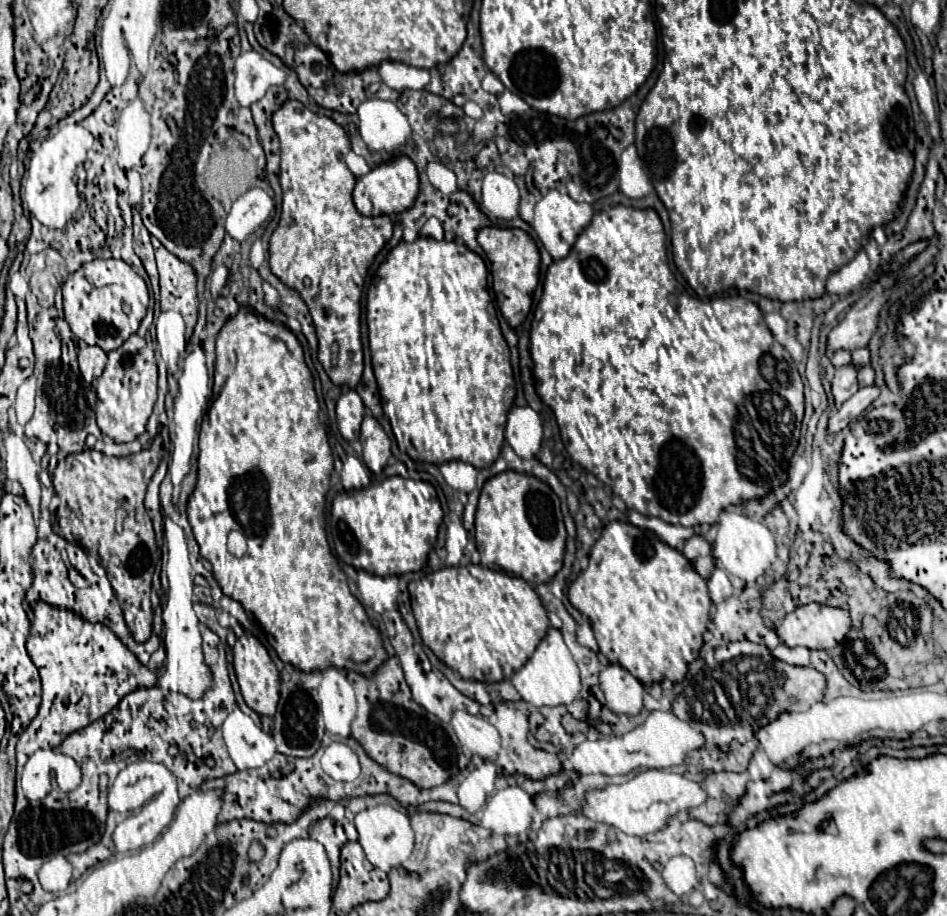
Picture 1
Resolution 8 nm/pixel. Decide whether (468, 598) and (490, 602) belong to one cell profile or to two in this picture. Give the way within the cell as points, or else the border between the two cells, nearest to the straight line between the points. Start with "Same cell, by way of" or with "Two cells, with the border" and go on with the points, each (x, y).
Same cell, by way of (479, 605)

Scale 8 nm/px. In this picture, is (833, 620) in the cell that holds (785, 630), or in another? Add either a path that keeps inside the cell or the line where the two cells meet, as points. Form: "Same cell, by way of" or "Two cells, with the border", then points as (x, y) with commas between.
Same cell, by way of (809, 633)

